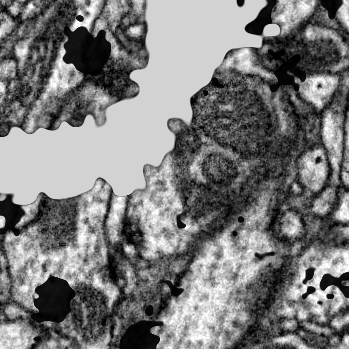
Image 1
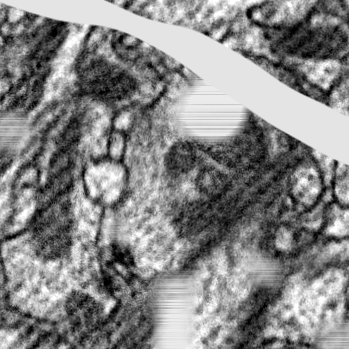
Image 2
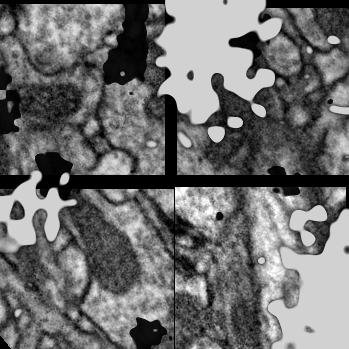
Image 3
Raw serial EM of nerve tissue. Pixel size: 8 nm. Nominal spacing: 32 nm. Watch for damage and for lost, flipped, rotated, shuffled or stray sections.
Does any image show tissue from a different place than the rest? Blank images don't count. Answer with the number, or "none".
none

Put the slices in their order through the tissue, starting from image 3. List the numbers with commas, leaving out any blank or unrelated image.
3, 2, 1

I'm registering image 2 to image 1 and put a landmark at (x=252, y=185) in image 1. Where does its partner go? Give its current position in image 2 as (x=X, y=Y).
(x=247, y=197)

